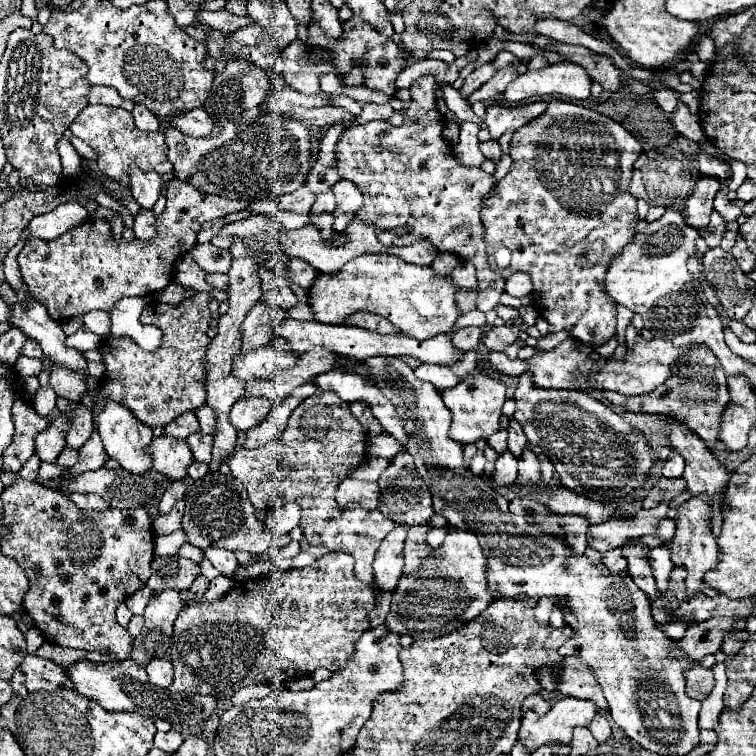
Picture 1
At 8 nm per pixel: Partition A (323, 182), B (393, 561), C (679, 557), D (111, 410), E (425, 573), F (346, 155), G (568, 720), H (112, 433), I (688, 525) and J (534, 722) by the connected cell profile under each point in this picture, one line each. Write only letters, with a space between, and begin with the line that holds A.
A
B
C I
D H
E
F
G J

